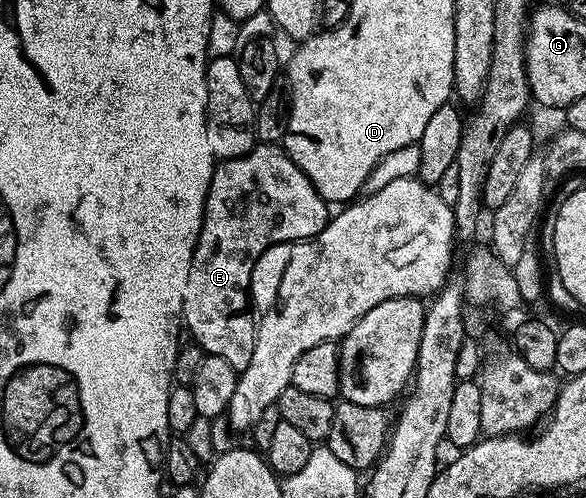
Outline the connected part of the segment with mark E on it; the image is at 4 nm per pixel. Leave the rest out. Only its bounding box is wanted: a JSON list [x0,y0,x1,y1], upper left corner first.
[183,143,331,374]

